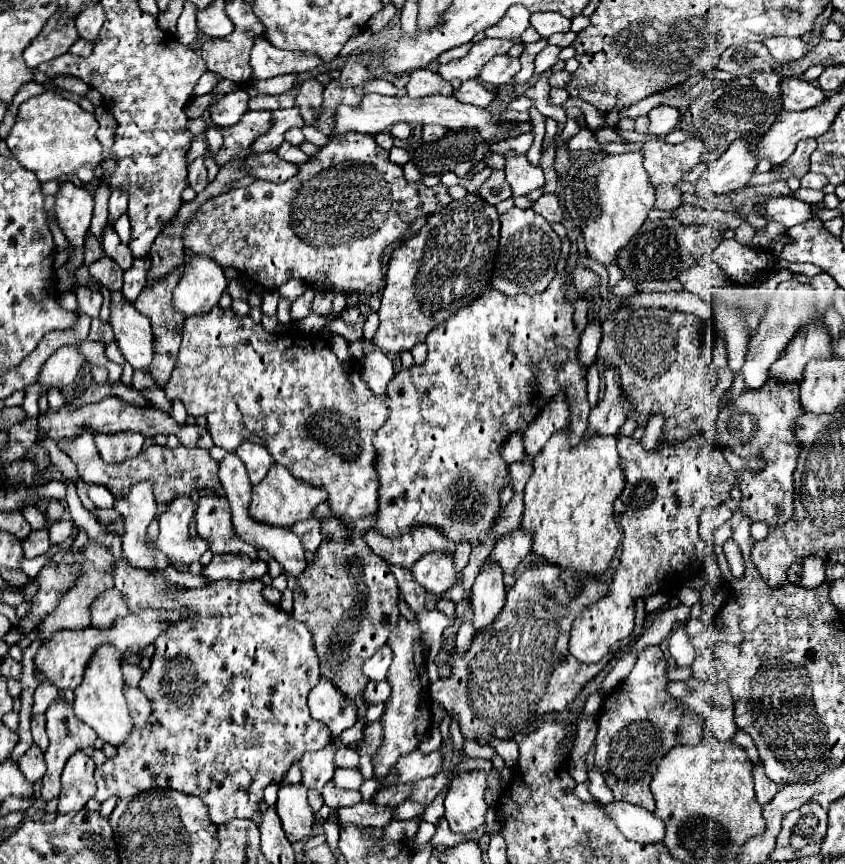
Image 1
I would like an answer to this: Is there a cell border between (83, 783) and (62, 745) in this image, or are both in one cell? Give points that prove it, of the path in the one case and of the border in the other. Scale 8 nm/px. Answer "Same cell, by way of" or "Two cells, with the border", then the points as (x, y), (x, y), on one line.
Two cells, with the border (59, 796), (61, 790), (61, 775), (64, 766), (67, 764), (67, 761), (73, 756), (73, 753), (82, 750)

